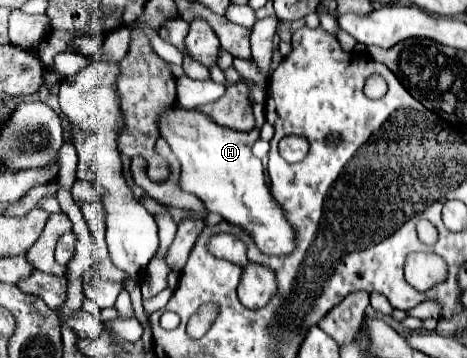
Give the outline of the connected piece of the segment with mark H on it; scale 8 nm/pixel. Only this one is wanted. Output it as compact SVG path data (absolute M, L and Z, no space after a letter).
M175 104L159 118L159 132L181 164L181 192L195 194L209 212L217 212L223 220L247 230L263 254L283 256L295 248L295 230L271 198L261 160L251 152L251 144L259 138L259 128L251 132L221 128L203 112Z

